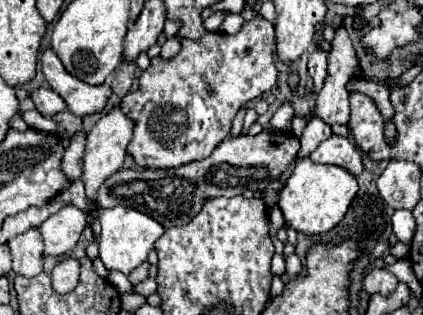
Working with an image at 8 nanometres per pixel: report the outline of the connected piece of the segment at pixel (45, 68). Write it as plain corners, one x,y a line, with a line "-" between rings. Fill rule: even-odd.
46,49
40,57
42,73
50,87
66,101
68,109
82,117
82,115
92,115
100,113
106,107
106,101
110,97
110,85
88,85
76,77
72,77
64,67
62,61
56,57
52,49

